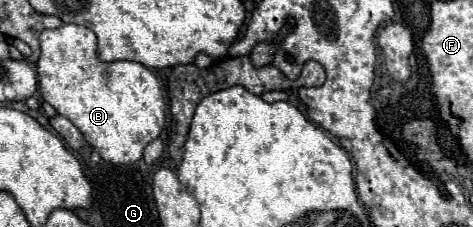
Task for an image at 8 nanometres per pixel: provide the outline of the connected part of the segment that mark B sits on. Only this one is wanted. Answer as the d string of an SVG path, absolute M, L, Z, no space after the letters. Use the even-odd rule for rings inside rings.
M62 25L58 29L46 29L40 33L40 47L42 51L36 63L36 71L42 99L48 101L58 115L68 117L106 163L130 165L142 159L144 147L160 136L166 121L164 91L155 73L136 61L102 63L96 55L96 35L84 25Z

